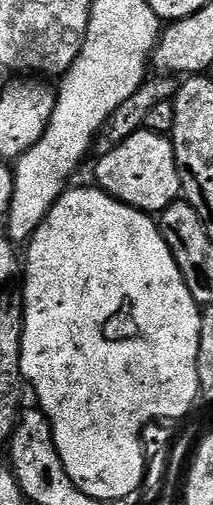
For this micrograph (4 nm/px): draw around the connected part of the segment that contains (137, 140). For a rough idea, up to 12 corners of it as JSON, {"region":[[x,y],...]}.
{"region":[[141,128],[95,185],[156,216],[181,197],[171,137]]}

